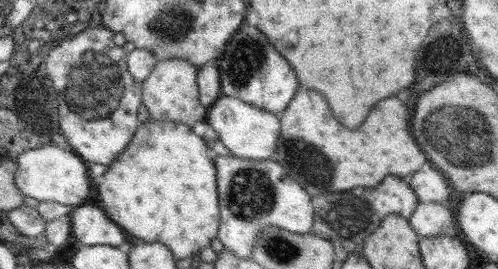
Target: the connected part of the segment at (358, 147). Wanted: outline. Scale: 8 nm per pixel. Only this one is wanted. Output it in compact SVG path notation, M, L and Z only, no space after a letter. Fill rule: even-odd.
M301 86L289 102L287 108L279 114L281 125L278 150L283 148L285 156L279 156L279 164L289 168L289 176L297 180L311 196L323 192L341 192L355 187L375 187L386 176L403 178L413 174L427 164L427 158L419 144L413 140L409 130L411 110L397 96L383 98L369 112L365 122L359 128L349 130L331 114L327 100L315 92Z

